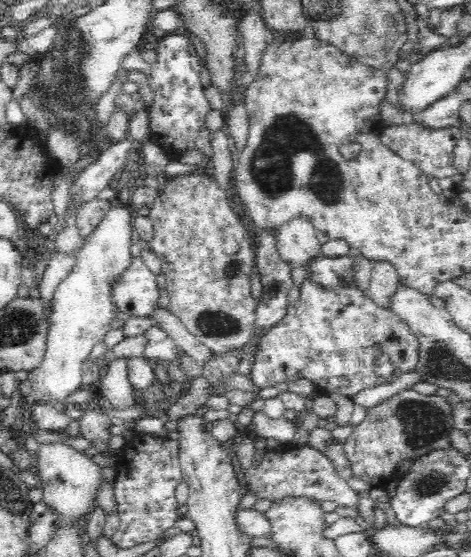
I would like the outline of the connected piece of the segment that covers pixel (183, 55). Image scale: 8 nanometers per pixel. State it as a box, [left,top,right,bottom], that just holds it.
[147,31,211,161]

